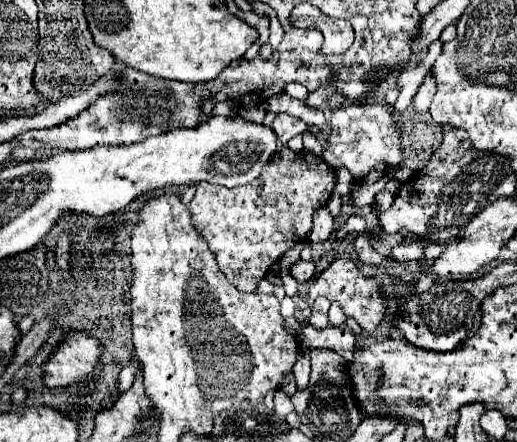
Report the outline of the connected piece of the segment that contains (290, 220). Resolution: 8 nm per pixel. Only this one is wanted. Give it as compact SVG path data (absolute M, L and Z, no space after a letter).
M282 148L262 168L260 176L246 186L224 188L200 182L188 208L194 228L206 238L226 280L240 292L254 292L282 254L306 240L312 230L312 214L326 206L334 184L334 168L320 156L310 156L306 150L292 152L290 148Z

